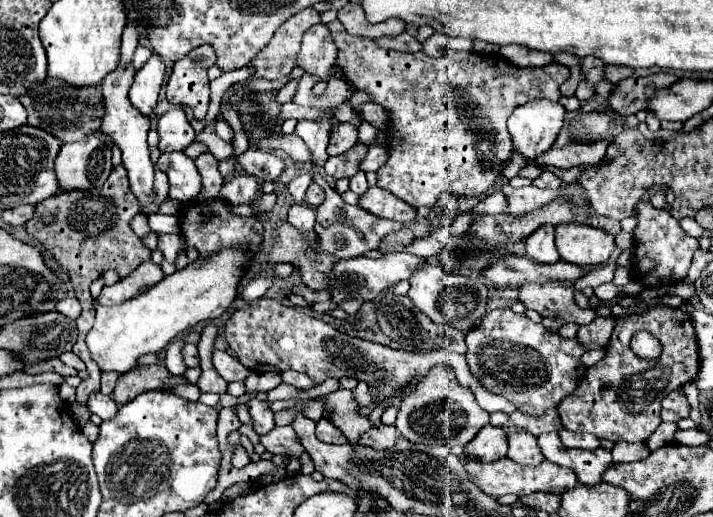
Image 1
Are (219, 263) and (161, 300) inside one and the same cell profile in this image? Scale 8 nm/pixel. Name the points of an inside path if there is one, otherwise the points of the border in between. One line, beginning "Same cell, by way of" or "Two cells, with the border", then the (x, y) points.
Same cell, by way of (167, 305)

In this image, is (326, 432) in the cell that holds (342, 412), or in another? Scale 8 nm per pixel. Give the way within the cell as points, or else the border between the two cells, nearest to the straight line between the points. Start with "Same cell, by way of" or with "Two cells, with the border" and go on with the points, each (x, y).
Two cells, with the border (327, 415), (327, 417), (339, 429), (343, 430), (345, 437), (348, 439), (348, 442)

